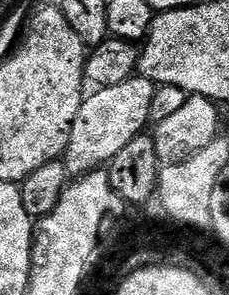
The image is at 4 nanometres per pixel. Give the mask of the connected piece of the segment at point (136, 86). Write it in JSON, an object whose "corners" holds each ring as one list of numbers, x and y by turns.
{"corners":[[136,74,125,82,117,82,117,86,96,87,92,92,95,93,92,96,90,93,84,99,81,110,77,110,73,130,69,134,69,146,61,157,62,163,67,163,68,177,71,178,87,176,109,165,133,138,145,132,147,123,152,123,151,111,155,108,157,92,153,81]]}

